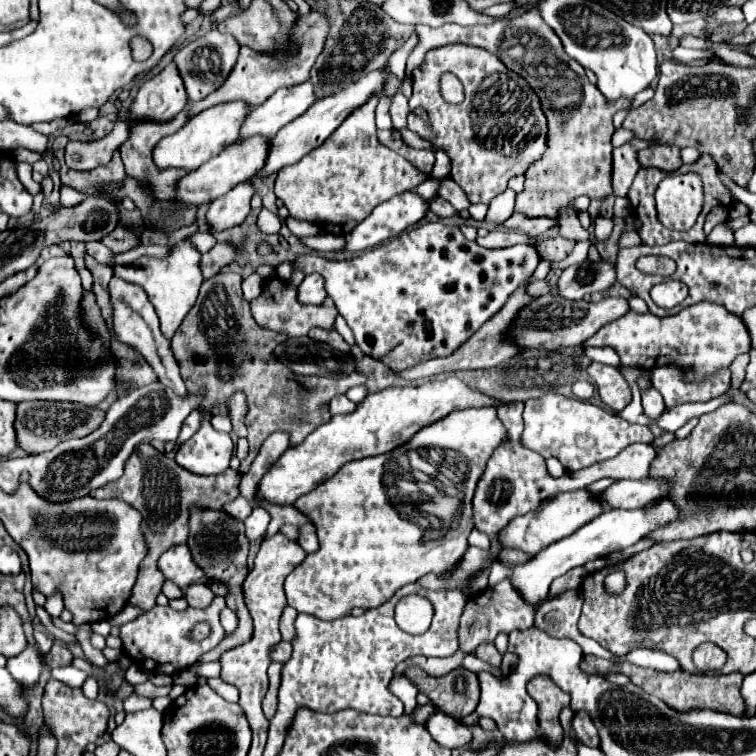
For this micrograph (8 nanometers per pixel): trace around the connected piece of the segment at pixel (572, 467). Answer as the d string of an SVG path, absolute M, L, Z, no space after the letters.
M547 394L543 398L531 398L525 402L525 430L521 444L543 458L557 458L565 470L577 472L589 468L597 462L617 456L627 444L633 442L653 442L653 432L649 426L629 424L611 412L579 398Z

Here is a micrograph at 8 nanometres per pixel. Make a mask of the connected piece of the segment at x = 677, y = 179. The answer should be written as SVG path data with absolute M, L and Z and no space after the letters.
M673 174L661 180L655 192L659 222L669 230L689 230L703 208L699 174Z

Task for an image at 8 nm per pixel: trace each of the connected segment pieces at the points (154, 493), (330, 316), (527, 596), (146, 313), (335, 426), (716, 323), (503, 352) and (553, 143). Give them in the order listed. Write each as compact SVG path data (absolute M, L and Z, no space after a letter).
M141 444L133 450L129 460L125 462L125 472L121 478L117 478L101 488L95 488L91 492L93 498L119 498L143 514L145 538L149 540L149 554L139 568L128 604L137 606L141 610L149 610L156 605L157 594L161 592L161 586L165 582L165 578L157 570L157 560L171 546L187 544L187 540L189 540L189 506L195 504L201 508L217 510L217 508L221 508L221 504L227 504L229 500L239 496L239 482L241 482L241 474L231 468L227 468L225 472L215 474L215 476L199 476L199 474L187 472L173 458L167 458L163 452L155 450L153 446Z
M281 278L263 280L263 292L259 298L255 298L251 302L251 312L259 326L275 330L275 332L283 332L287 336L305 336L313 326L331 328L333 320L337 316L337 308L333 308L333 306L303 306L303 304L299 304L295 288L287 286L287 282L283 282Z
M665 500L659 502L653 508L637 508L637 510L605 510L603 514L599 514L597 518L593 518L589 524L585 524L583 528L579 528L577 532L573 532L571 536L551 544L549 548L541 550L533 560L525 562L525 564L499 564L495 562L491 566L491 574L489 574L489 586L493 587L501 580L511 580L513 588L521 594L521 598L531 604L537 606L545 600L545 596L549 594L549 586L555 578L563 576L565 572L569 572L571 568L583 566L589 560L597 560L603 558L611 552L619 552L635 542L639 542L645 534L649 534L651 530L655 530L657 526L665 526L669 522L673 522L677 518L677 508L673 506L673 502Z
M111 278L109 282L109 300L111 300L111 310L113 310L113 336L119 342L129 344L131 348L135 348L137 352L141 352L145 356L145 360L151 364L151 368L155 370L155 374L159 376L159 382L171 390L175 390L177 394L185 394L185 384L179 376L179 364L171 352L169 340L163 340L161 330L159 330L159 318L151 306L151 302L147 300L147 294L143 292L143 288L129 284L125 280L119 278Z
M455 376L437 380L437 382L427 382L423 386L385 388L377 394L369 394L363 402L357 404L357 408L353 412L343 414L343 416L333 416L327 424L313 430L301 444L291 446L287 452L283 452L281 458L263 474L263 478L257 486L257 498L267 500L271 504L293 504L293 500L297 500L305 492L311 492L323 480L331 478L343 464L347 464L351 460L361 460L367 456L385 454L385 452L405 444L405 440L411 440L411 436L417 432L417 428L423 428L425 424L433 424L433 420L439 420L441 416L445 416L453 410L463 410L463 408L473 408L473 406L499 406L499 402L471 390L467 384L463 384Z
M697 302L667 318L657 318L651 312L627 312L623 318L605 324L595 336L585 340L583 346L611 346L619 354L623 366L645 368L645 360L653 366L673 364L683 372L683 380L693 384L729 368L739 354L749 352L749 332L739 316L725 312L719 304Z
M525 284L521 288L517 288L507 304L493 316L489 318L459 350L455 350L451 356L445 356L445 358L433 358L429 362L425 362L425 372L423 376L433 376L433 374L447 374L447 372L459 372L459 370L471 370L471 368L491 368L491 366L497 366L501 364L503 360L515 356L519 350L513 348L513 344L505 342L505 330L509 326L509 320L513 320L513 316L521 310L521 304L527 304L529 302L529 296L525 294Z
M529 8L509 22L495 22L491 26L477 26L477 32L469 32L459 24L443 24L439 28L417 26L419 44L407 58L407 76L413 68L421 64L421 58L429 48L439 48L445 44L461 42L489 50L497 54L499 60L523 76L533 92L541 100L541 110L547 116L547 150L535 160L525 172L525 188L517 194L515 212L529 218L557 218L559 208L569 206L577 196L587 192L599 192L599 198L613 194L611 174L611 136L613 136L613 114L617 110L627 110L631 100L621 100L621 104L605 104L605 96L587 80L585 70L565 54L561 40L545 24L539 8Z

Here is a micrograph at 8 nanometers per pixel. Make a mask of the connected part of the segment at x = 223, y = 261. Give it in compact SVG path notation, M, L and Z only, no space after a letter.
M217 242L213 250L203 254L200 261L202 275L205 278L215 276L224 266L229 266L237 258L239 250L231 242Z

